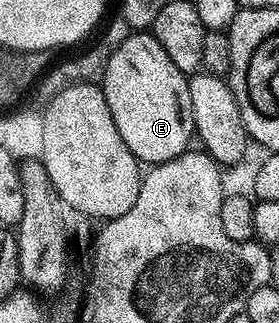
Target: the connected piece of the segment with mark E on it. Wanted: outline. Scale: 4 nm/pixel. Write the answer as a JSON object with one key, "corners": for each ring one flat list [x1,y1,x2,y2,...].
{"corners":[[134,31,111,54,99,86,105,91,107,106,111,106,119,138,127,142,131,154,142,165,174,160,190,147,189,139,192,141,195,133,189,76,167,58,167,50,148,31]]}

